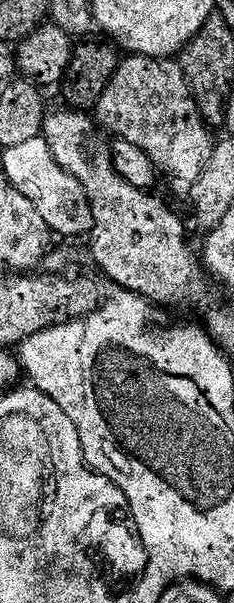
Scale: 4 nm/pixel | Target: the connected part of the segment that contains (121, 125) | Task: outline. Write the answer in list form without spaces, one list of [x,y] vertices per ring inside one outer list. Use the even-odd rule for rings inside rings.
[[[142,54],[123,57],[118,70],[96,103],[97,110],[96,121],[103,131],[109,132],[115,139],[123,138],[128,140],[128,144],[136,144],[136,148],[148,152],[159,171],[165,175],[171,174],[172,177],[186,182],[185,184],[192,184],[200,176],[200,172],[204,172],[204,164],[208,164],[216,145],[216,138],[210,135],[213,134],[211,127],[200,116],[194,91],[190,89],[190,81],[178,60],[145,58]]]

